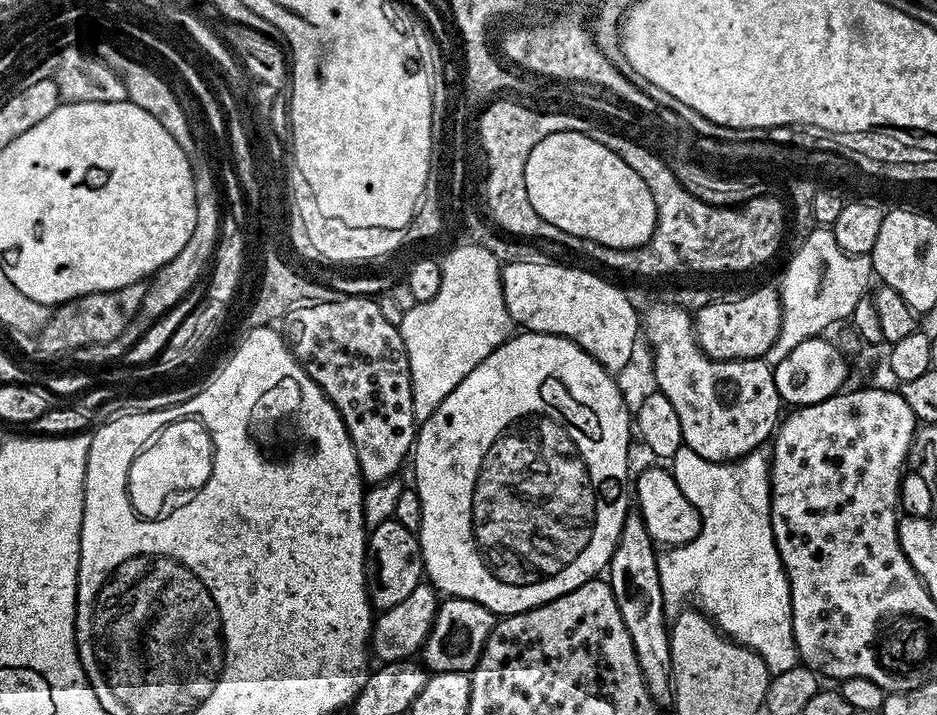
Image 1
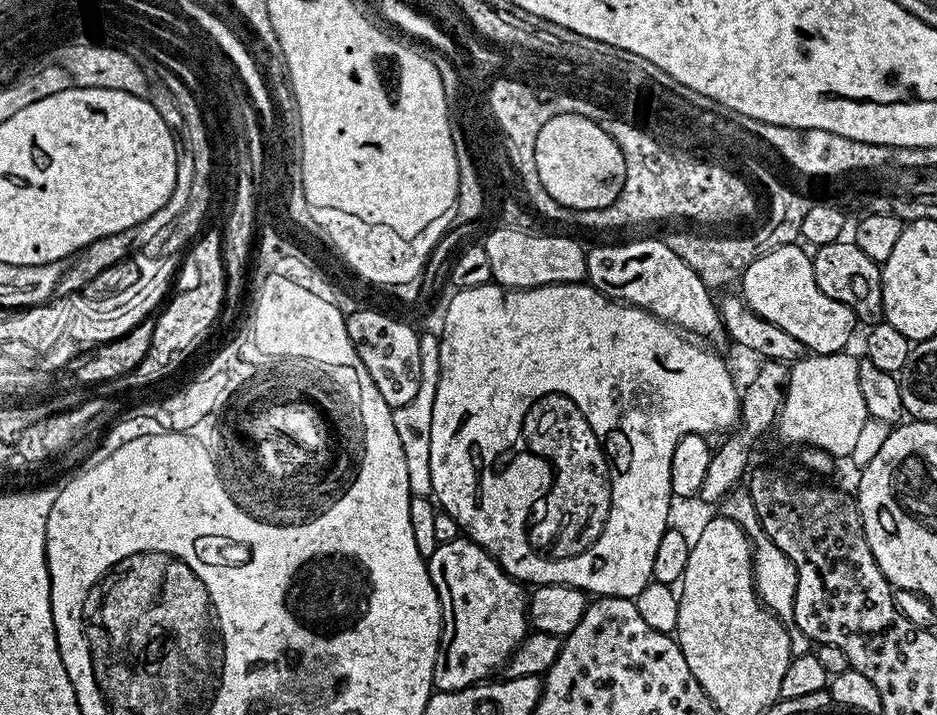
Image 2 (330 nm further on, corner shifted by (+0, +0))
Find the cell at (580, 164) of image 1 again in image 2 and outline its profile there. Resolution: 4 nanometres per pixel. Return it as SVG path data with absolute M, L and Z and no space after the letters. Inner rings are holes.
M578 114L555 116L538 130L534 162L538 166L538 178L542 186L546 186L546 194L564 208L574 210L598 210L610 206L610 202L618 198L624 181L629 179L618 142L614 142L600 124Z

